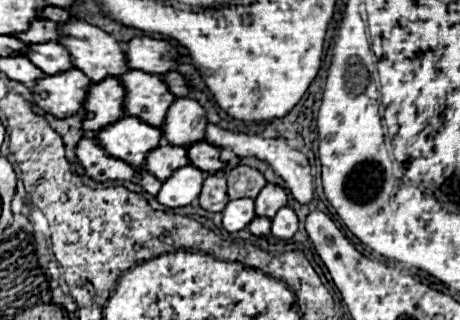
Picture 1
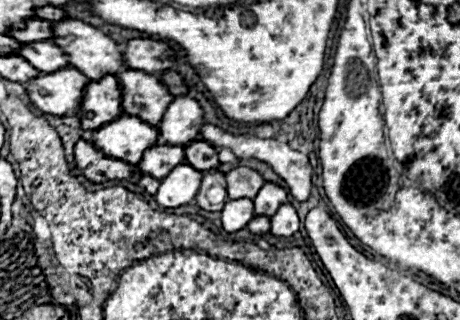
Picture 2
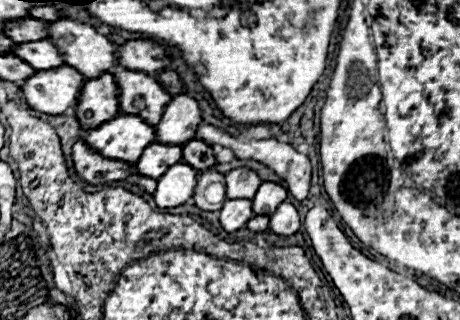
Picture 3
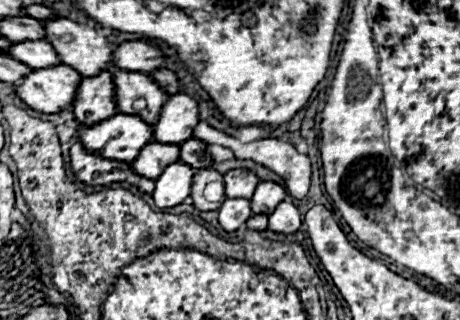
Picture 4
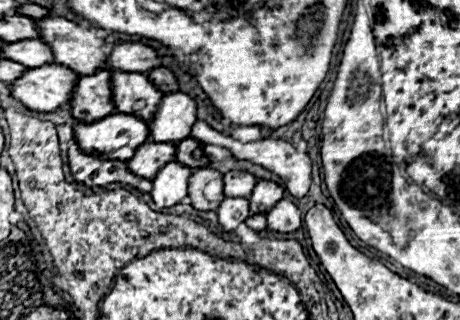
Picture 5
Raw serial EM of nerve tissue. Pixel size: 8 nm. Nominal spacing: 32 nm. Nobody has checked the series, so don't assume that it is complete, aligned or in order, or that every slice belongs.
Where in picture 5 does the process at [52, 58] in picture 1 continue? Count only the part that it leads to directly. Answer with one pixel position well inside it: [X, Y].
[30, 53]

